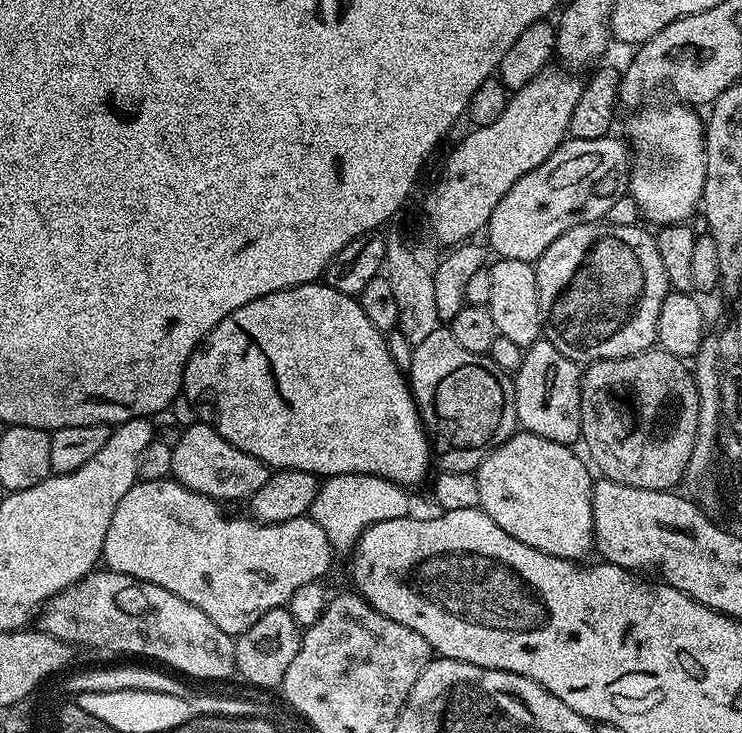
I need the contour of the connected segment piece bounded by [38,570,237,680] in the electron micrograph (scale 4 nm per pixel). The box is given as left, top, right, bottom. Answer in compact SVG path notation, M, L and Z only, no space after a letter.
M107 570L89 572L77 584L70 585L65 592L60 593L47 605L46 611L39 617L38 628L39 631L73 646L81 644L84 648L105 648L108 652L145 656L148 659L145 661L148 662L161 660L165 664L161 664L165 669L175 670L184 678L193 676L196 680L224 680L227 676L237 675L236 640L233 637L218 630L218 626L214 626L214 622L210 622L210 618L206 618L206 614L198 610L198 606L186 602L186 598L178 598L178 594L162 586L154 586L150 582L126 574Z

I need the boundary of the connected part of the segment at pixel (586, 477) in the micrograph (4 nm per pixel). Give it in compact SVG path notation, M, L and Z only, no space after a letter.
M520 430L506 442L496 444L477 466L474 475L478 482L480 507L490 518L494 518L494 522L498 522L498 526L502 526L502 530L506 530L506 534L526 546L534 546L534 550L580 562L588 551L593 551L596 531L592 517L594 476L588 473L585 457L580 457L576 450L566 444L550 442L550 438Z

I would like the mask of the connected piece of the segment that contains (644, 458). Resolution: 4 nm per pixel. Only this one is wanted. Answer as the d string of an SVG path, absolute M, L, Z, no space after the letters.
M663 350L639 352L636 356L614 358L613 360L595 360L583 369L580 377L580 434L582 444L588 447L587 455L592 455L591 463L601 468L603 475L609 480L617 480L630 486L638 486L646 490L667 492L675 489L684 479L684 471L690 462L690 450L694 450L694 434L698 430L698 390L696 380L692 377L689 365L681 357L672 356Z

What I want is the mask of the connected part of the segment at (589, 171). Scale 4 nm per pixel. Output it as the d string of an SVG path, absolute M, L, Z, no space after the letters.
M609 134L589 140L565 139L564 143L556 147L554 154L550 154L546 162L542 162L542 166L518 178L518 182L514 182L514 186L506 190L502 202L494 206L494 214L490 214L486 229L487 247L491 251L493 248L497 252L495 255L501 260L517 260L532 264L539 260L546 246L550 246L554 238L566 234L566 230L579 224L595 224L603 221L608 215L610 206L614 206L617 196L621 195L622 185L630 172L629 149L623 139L615 140L614 137L615 135Z

